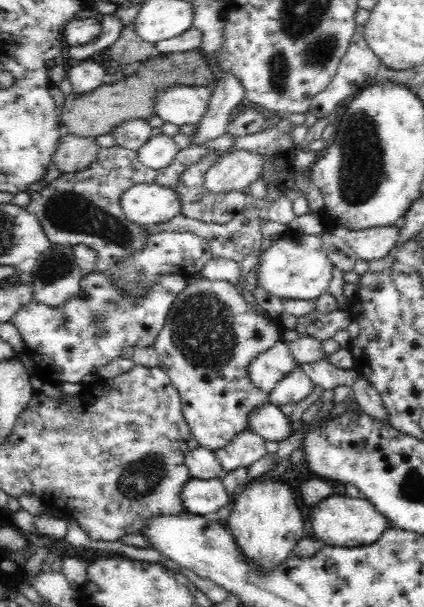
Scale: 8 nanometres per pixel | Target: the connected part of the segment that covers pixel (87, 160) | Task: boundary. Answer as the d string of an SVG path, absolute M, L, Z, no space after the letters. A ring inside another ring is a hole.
M63 133L56 143L49 168L55 167L61 175L80 172L95 160L98 148L95 137L81 138Z

